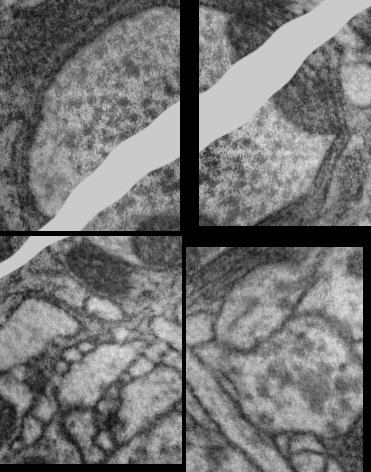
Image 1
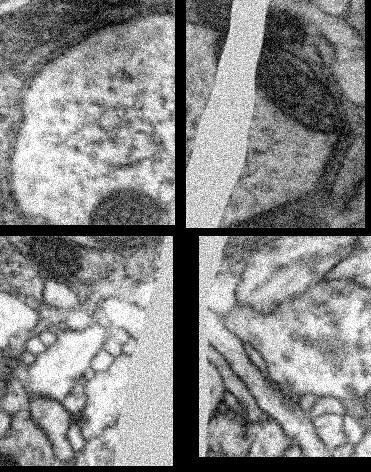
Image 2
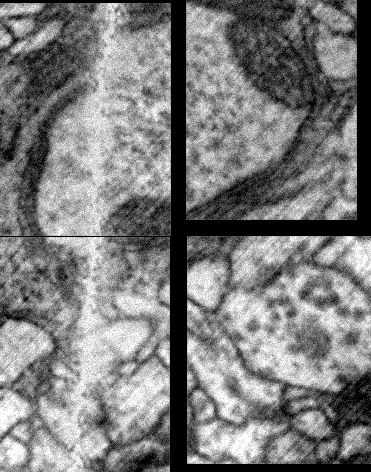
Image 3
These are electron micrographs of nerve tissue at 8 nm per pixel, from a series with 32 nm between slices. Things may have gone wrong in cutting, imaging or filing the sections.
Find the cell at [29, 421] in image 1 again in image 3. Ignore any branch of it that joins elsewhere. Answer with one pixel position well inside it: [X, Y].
[12, 453]

